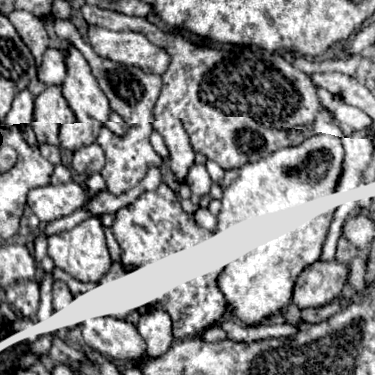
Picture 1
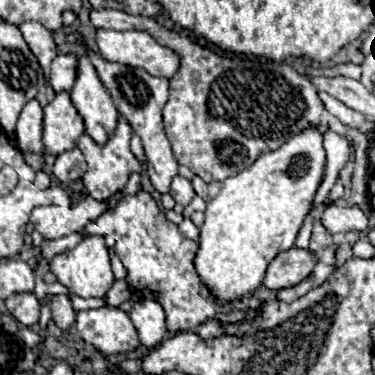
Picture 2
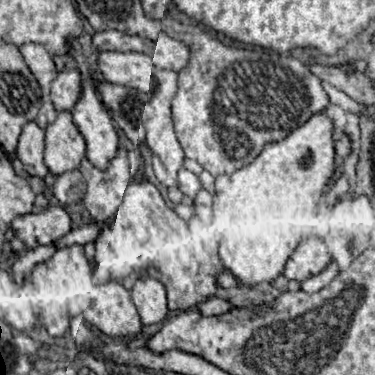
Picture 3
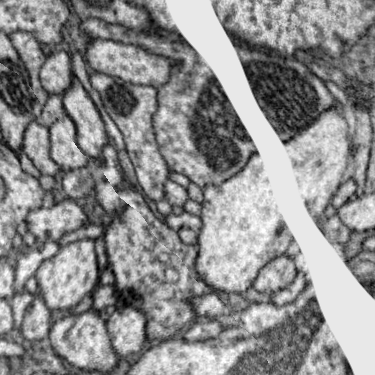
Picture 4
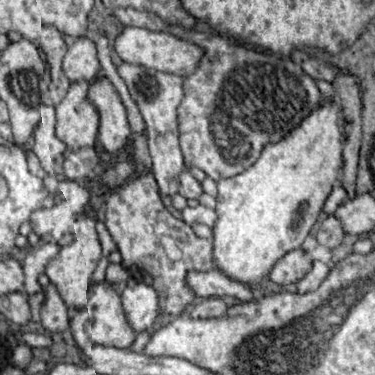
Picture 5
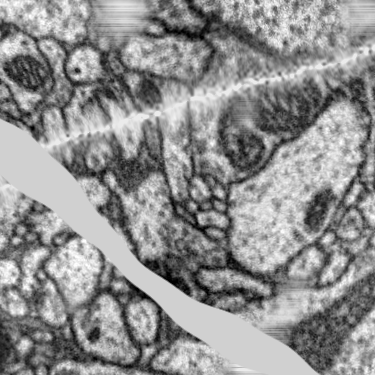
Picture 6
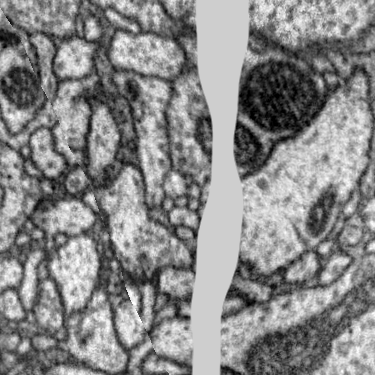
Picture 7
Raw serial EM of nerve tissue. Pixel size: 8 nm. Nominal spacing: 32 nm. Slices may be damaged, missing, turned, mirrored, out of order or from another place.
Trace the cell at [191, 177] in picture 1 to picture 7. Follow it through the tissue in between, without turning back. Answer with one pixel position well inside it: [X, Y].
[175, 186]

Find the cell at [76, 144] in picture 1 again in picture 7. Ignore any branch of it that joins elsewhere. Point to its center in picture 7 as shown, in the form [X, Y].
[68, 118]

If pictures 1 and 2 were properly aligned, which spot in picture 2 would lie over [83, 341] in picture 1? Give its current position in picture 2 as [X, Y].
[77, 337]

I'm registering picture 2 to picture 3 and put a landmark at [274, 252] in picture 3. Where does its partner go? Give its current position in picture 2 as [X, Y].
[253, 262]

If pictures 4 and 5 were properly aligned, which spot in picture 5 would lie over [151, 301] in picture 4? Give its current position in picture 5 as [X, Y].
[157, 279]

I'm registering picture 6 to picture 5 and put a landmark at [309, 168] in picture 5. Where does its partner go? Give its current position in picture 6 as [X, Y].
[327, 163]

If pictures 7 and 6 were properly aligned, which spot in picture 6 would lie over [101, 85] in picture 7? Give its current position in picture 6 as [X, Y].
[118, 89]

